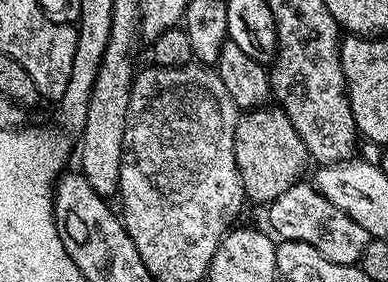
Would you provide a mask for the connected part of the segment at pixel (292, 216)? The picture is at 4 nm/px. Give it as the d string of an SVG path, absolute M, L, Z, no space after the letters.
M298 180L294 186L287 188L283 196L268 203L267 210L270 226L268 229L280 241L311 244L311 248L315 248L335 264L351 266L360 263L363 248L367 248L367 244L371 241L369 233L359 228L359 224L355 224L355 220L351 220L347 212L335 208L335 204L327 200L327 196L320 194L316 185L309 183L308 186L305 180Z

